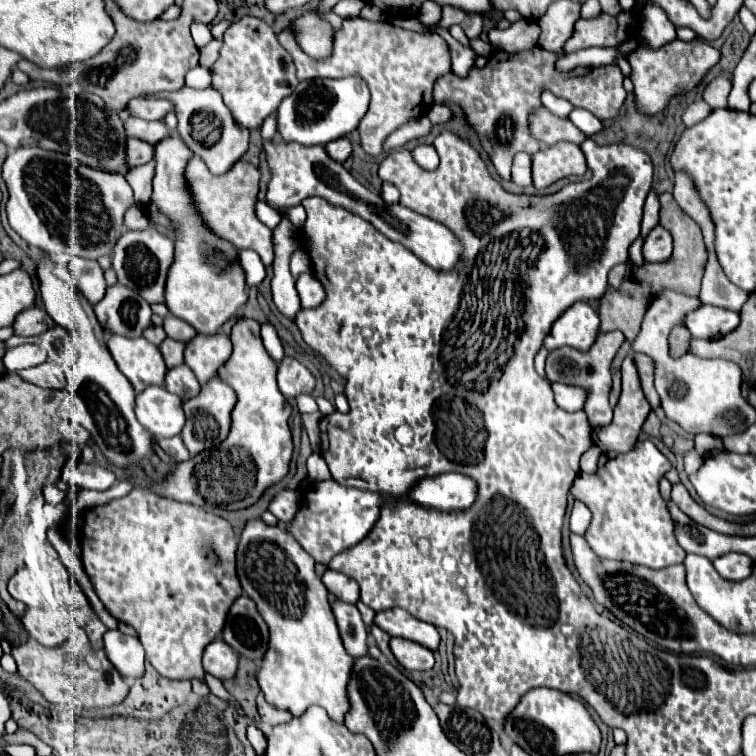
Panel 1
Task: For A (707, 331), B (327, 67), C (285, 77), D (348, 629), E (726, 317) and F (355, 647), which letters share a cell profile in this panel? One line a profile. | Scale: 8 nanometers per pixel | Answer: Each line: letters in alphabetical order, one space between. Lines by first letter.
A E
B
C
D F

